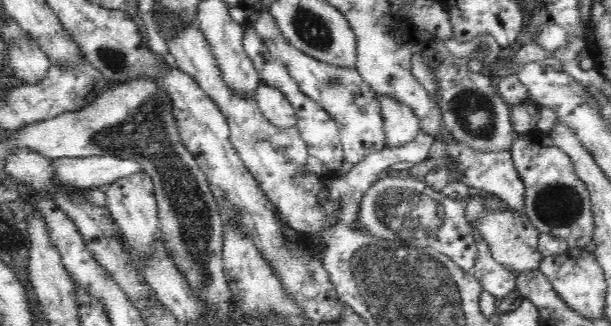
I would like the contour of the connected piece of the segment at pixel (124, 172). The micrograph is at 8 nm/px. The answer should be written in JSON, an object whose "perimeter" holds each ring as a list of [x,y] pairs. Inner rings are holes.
{"perimeter":[[[114,156],[59,158],[51,161],[55,180],[67,188],[106,188],[120,178],[144,172],[139,162]]]}

